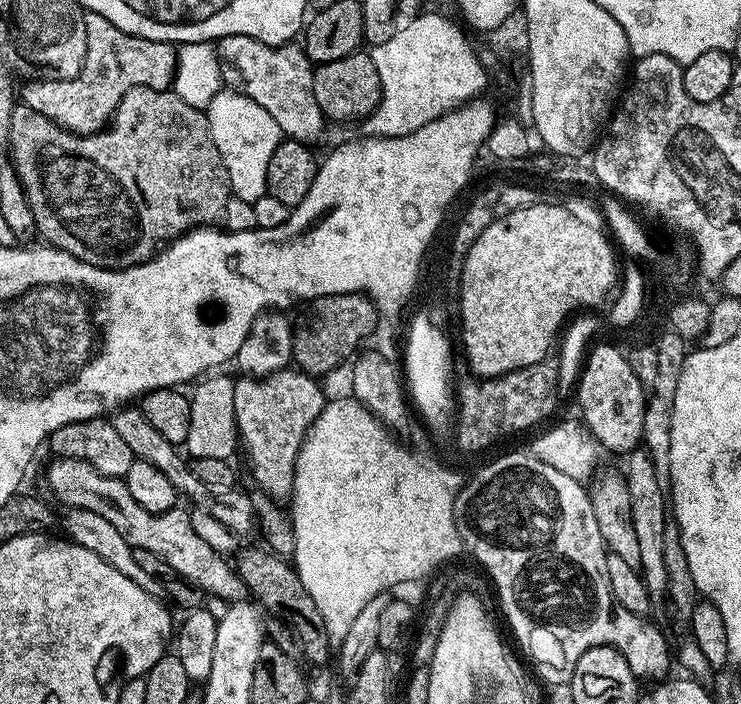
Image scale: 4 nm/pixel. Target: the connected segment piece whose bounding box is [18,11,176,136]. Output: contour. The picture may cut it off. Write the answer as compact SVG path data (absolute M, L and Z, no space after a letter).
M85 11L86 58L82 70L69 80L36 78L19 89L18 96L30 110L38 110L58 126L79 136L100 131L111 121L126 90L146 86L154 90L171 89L176 73L176 48L166 42L138 38L118 30L102 14Z

